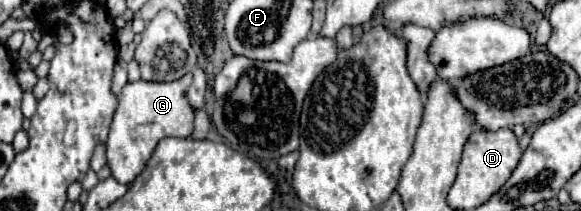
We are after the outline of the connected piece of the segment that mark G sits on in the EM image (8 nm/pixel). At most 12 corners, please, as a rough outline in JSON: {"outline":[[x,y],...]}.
{"outline":[[192,75],[128,81],[106,143],[130,185],[156,143],[190,137]]}

